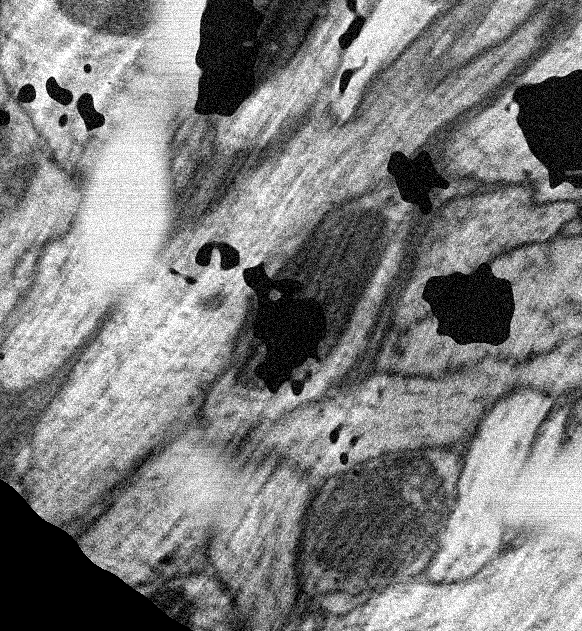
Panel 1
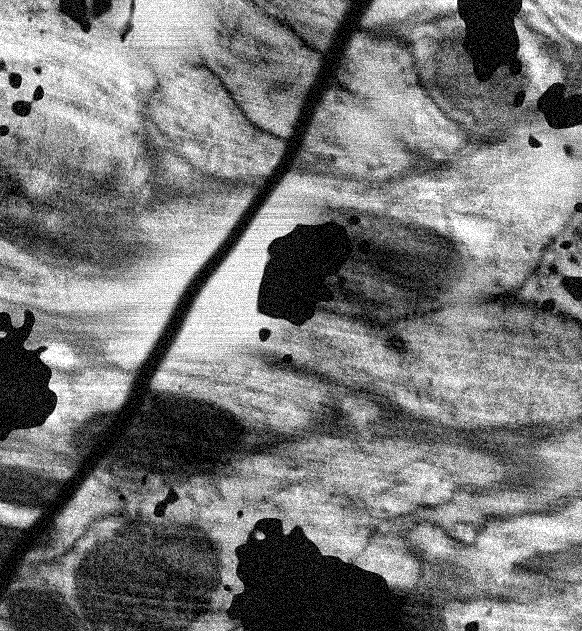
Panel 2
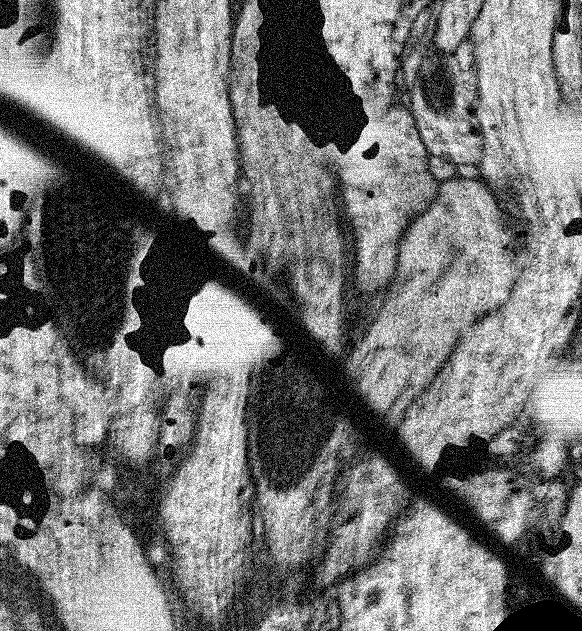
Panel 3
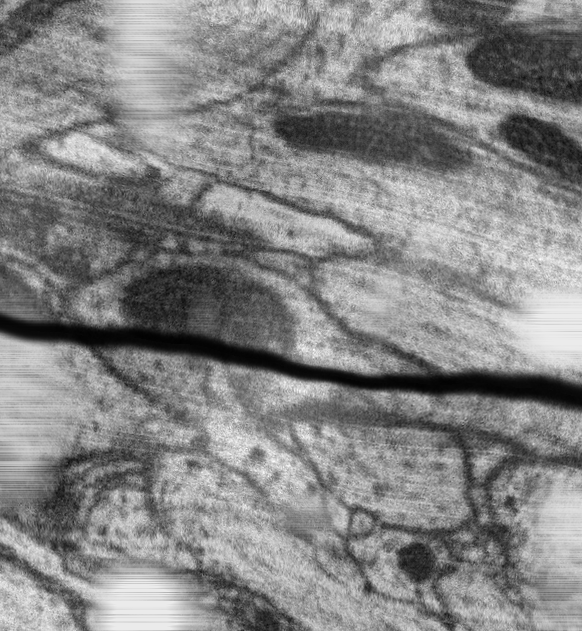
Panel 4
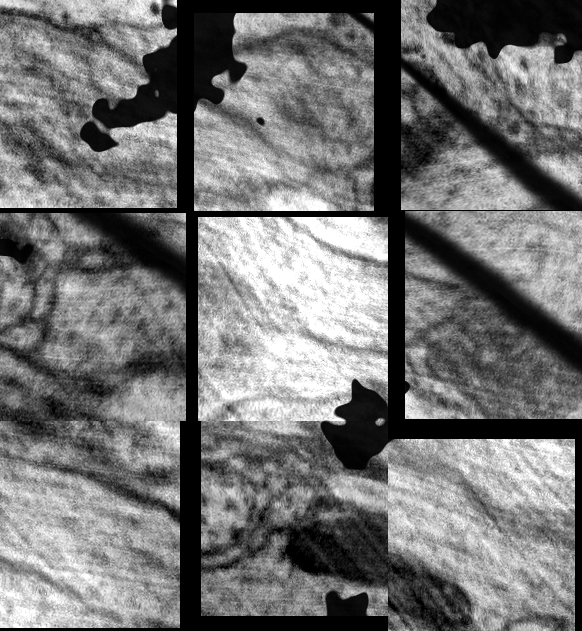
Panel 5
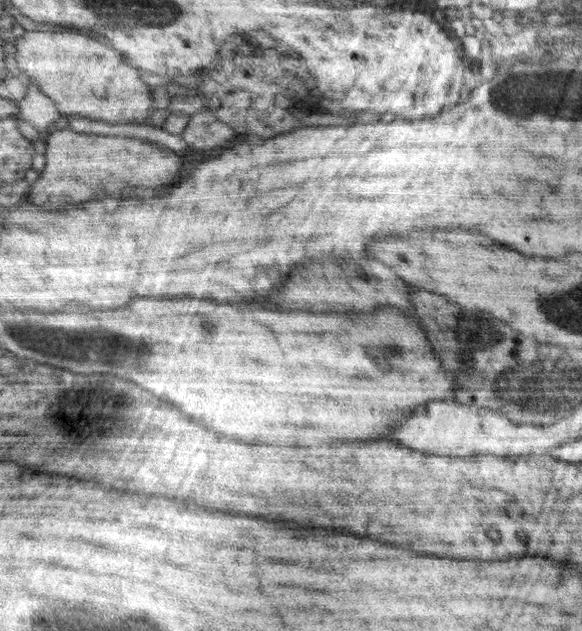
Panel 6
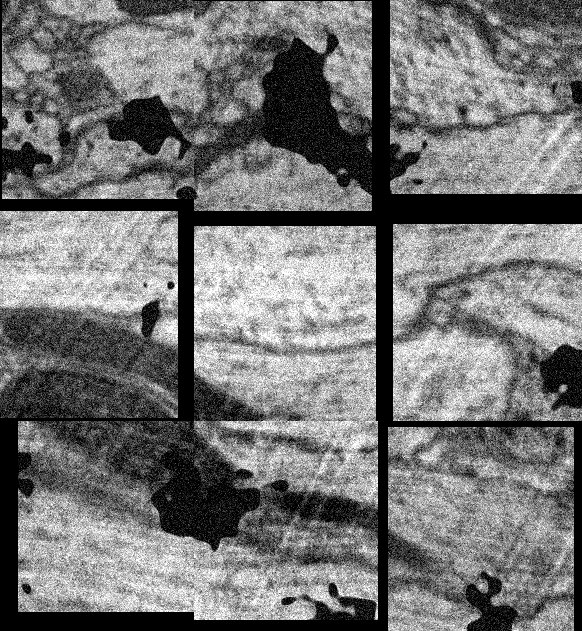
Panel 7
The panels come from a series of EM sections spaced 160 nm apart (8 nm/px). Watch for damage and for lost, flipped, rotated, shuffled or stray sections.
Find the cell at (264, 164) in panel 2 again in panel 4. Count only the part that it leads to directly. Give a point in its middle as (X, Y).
(407, 479)

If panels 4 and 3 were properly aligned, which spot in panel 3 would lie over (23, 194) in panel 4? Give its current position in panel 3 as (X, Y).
(218, 610)

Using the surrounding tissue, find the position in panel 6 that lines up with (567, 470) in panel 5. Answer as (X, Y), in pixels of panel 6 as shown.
(251, 471)

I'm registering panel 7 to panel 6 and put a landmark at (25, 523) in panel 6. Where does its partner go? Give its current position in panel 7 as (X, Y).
(62, 520)

